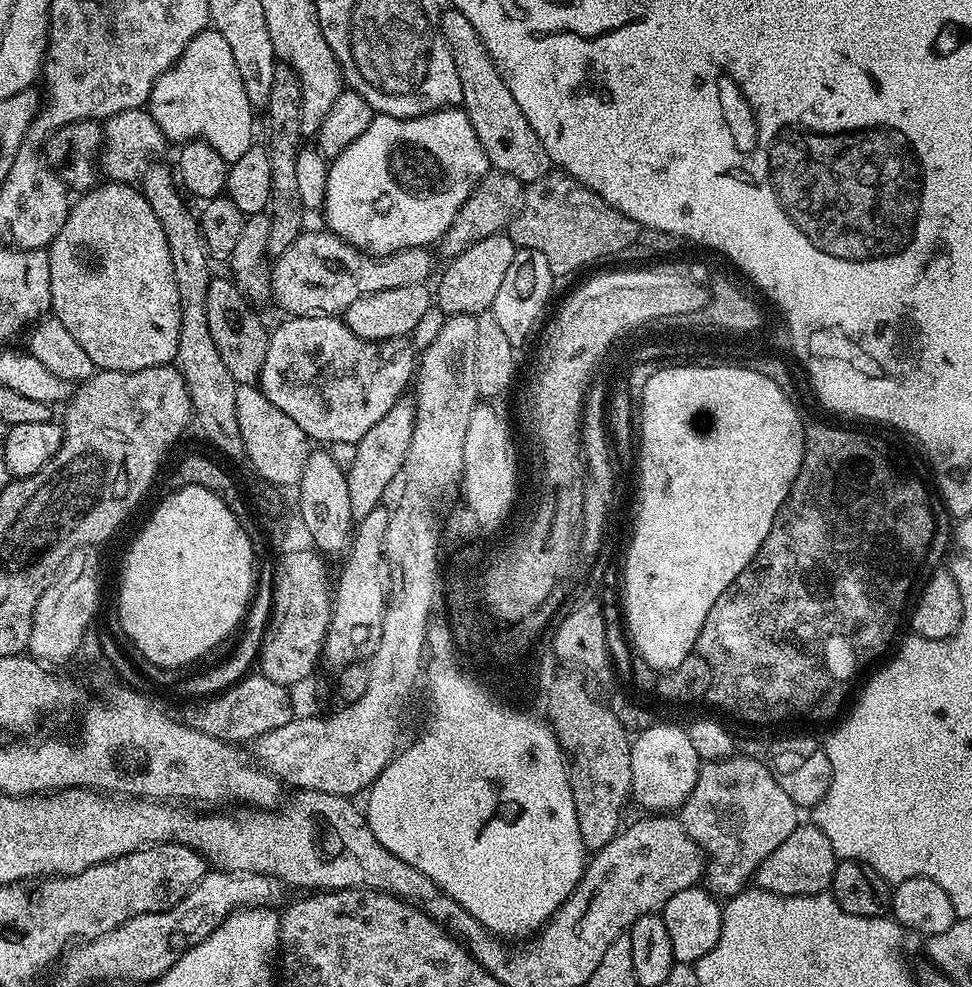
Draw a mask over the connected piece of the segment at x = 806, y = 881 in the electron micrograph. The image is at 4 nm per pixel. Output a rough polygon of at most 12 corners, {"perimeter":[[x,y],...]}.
{"perimeter":[[811,822],[758,866],[754,884],[775,896],[819,896],[838,858]]}

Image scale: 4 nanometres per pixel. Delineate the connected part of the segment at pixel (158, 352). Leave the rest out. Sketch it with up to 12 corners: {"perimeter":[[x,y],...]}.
{"perimeter":[[143,191],[83,193],[51,315],[97,369],[172,364],[178,282]]}

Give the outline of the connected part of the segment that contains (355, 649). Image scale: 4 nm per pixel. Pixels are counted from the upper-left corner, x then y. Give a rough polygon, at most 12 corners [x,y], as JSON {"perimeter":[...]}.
{"perimeter":[[387,507],[355,525],[323,663],[371,660],[390,577]]}

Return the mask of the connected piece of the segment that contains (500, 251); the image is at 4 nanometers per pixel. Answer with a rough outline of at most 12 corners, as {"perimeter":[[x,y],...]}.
{"perimeter":[[503,232],[453,257],[438,288],[448,316],[489,311],[517,250]]}

